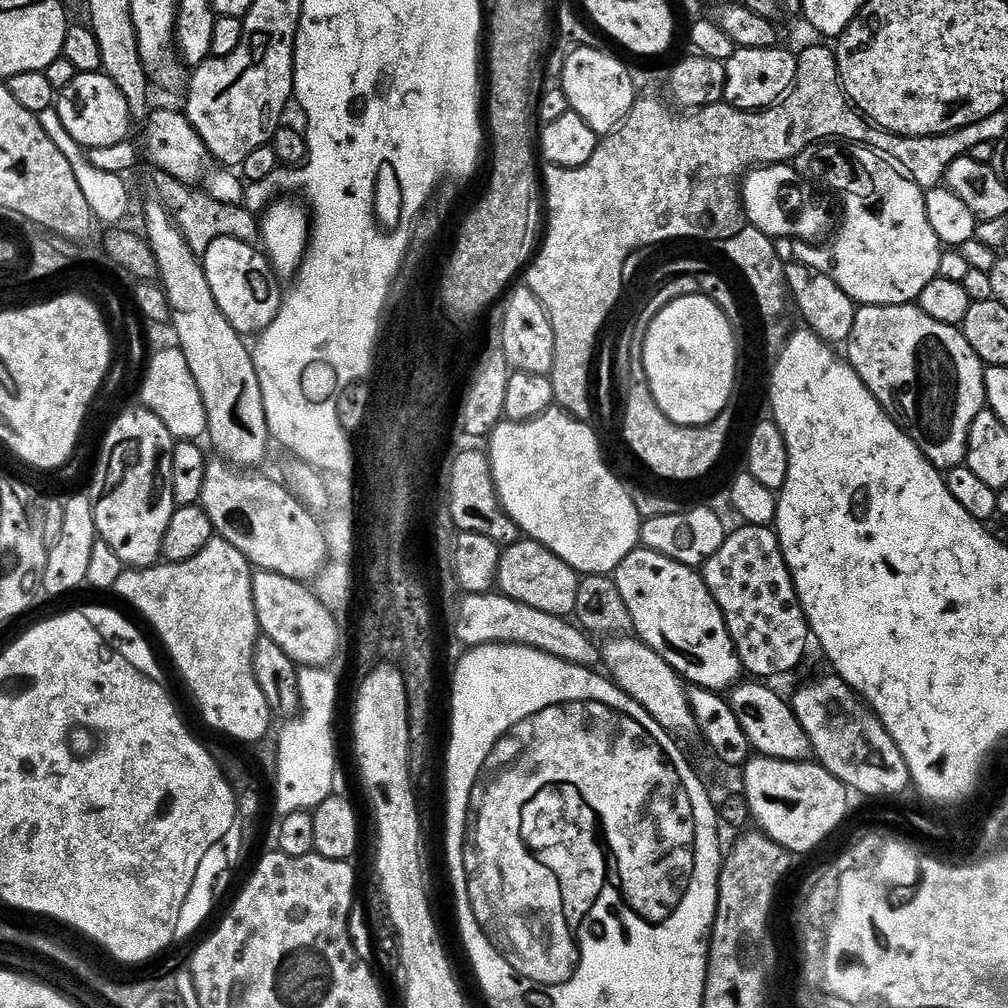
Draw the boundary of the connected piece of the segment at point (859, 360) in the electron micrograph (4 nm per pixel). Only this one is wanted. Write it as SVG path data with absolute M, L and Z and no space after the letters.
M915 303L910 304L866 304L856 309L856 317L854 318L853 332L846 341L846 359L849 364L855 368L856 373L862 378L864 385L869 388L877 400L888 409L889 413L894 414L897 421L902 422L909 436L915 440L916 445L924 451L924 456L935 468L947 470L949 468L959 468L967 461L968 458L968 435L970 434L970 426L974 422L974 418L978 418L978 414L985 411L986 397L984 389L984 371L986 365L980 360L978 354L971 348L970 342L965 338L963 331L955 324L943 324L934 318L930 318L930 314L926 314Z

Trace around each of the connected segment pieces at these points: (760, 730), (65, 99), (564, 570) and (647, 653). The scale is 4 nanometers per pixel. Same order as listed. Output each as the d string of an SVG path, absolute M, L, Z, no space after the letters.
M744 678L730 689L730 703L734 714L738 714L738 722L742 722L742 730L746 730L746 738L761 756L779 760L809 759L813 755L812 743L806 738L806 730L802 730L802 722L798 722L791 703L764 684L767 683L756 678Z
M82 72L73 75L73 80L68 85L61 87L58 92L58 99L54 105L55 115L60 115L60 124L68 131L68 136L76 144L81 144L84 150L97 148L98 146L118 146L118 142L128 140L128 131L134 127L132 111L118 86L109 76L99 72Z
M522 538L518 543L509 544L501 551L496 588L510 598L534 606L537 610L571 617L576 611L581 579L581 573L575 572L569 564L562 562L558 554L554 554L537 540Z
M616 638L609 644L612 645L609 646L608 653L607 650L603 653L602 660L604 664L608 663L609 670L607 669L607 671L615 683L619 684L628 695L633 696L669 732L679 733L679 728L695 729L696 719L692 717L690 702L688 701L688 688L685 681L653 648L646 646L644 641L639 638Z

